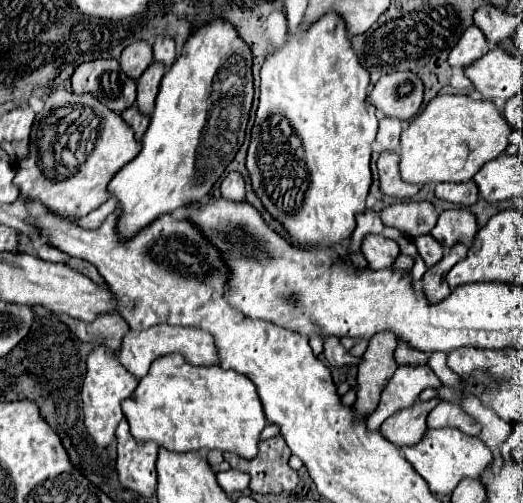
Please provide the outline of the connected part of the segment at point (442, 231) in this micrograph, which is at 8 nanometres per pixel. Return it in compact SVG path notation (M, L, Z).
M450 209L440 213L438 223L430 235L448 249L458 241L472 241L476 231L476 217L468 209Z

